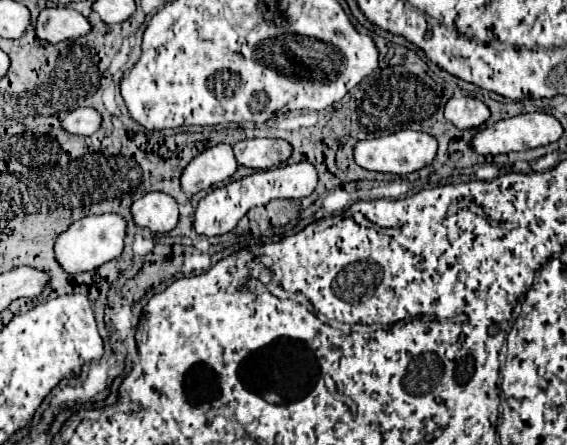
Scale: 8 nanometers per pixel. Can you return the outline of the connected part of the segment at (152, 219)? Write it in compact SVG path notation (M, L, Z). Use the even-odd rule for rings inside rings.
M149 192L131 208L135 222L157 234L171 232L179 222L179 204L163 192Z

